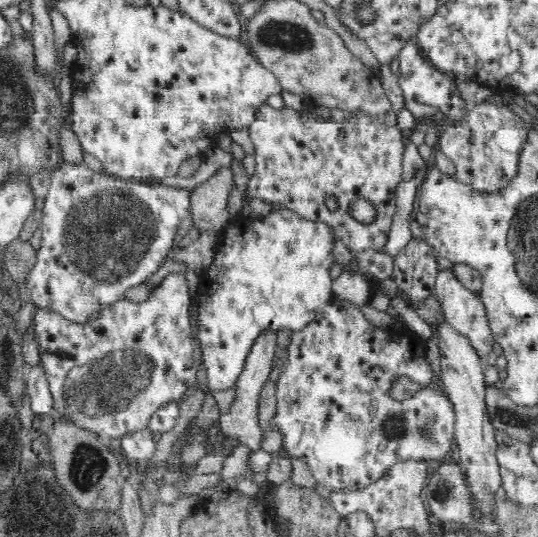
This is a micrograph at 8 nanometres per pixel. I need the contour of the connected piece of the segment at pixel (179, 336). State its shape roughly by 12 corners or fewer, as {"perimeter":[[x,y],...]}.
{"perimeter":[[185,273],[36,308],[53,415],[103,444],[197,383]]}

